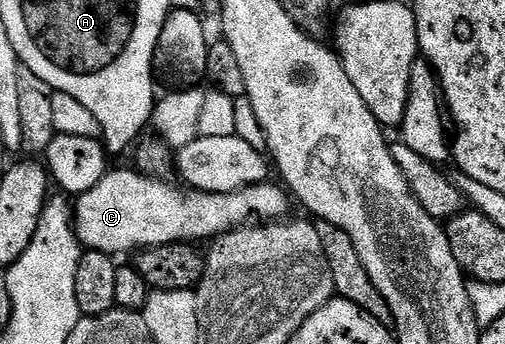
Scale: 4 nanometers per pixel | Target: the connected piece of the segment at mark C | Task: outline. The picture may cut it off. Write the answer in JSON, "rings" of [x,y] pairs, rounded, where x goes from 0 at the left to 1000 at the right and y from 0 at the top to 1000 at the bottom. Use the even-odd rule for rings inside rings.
{"rings":[[[271,491],[255,494],[212,494],[206,517],[182,538],[174,561],[152,570],[143,602],[143,657],[164,721],[234,747],[240,730],[263,733],[392,695],[416,701],[446,672],[489,657],[497,642],[556,640],[578,593],[576,570],[543,526],[509,532],[453,567],[343,544],[329,532],[337,526],[285,509]]]}

